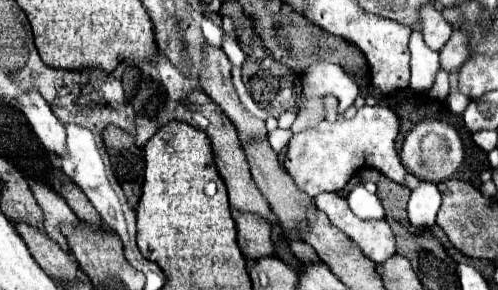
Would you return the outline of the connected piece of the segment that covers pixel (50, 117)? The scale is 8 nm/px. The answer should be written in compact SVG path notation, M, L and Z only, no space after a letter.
M38 90L22 92L18 102L40 142L54 154L64 154L64 146L66 146L64 124L54 116L54 112L50 110L48 102L40 96L40 92Z

